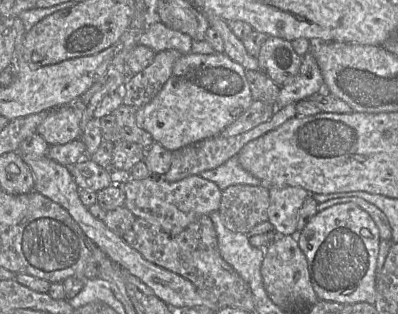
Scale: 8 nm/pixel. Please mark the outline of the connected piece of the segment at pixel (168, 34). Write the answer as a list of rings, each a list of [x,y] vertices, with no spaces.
[[[162,22],[150,23],[138,40],[138,44],[158,52],[174,49],[182,55],[191,53],[193,39],[180,31],[173,30]]]

